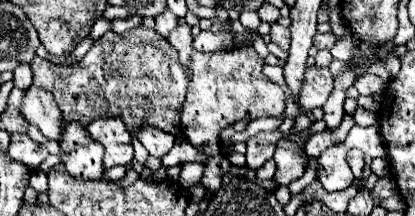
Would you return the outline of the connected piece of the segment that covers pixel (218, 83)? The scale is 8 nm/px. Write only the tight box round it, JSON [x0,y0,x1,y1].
[168,24,284,190]

